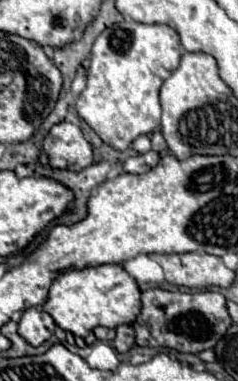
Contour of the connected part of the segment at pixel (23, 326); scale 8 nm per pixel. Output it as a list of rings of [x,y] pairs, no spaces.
[[[31,307],[23,311],[23,317],[19,321],[19,335],[31,343],[33,347],[39,347],[43,341],[47,341],[55,331],[55,321],[49,313]]]

